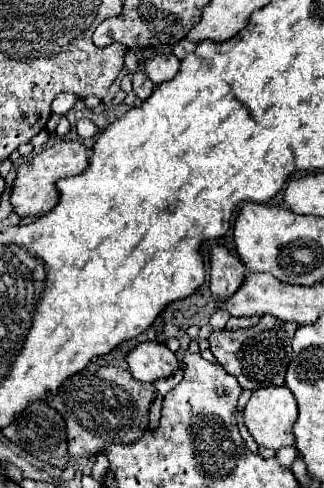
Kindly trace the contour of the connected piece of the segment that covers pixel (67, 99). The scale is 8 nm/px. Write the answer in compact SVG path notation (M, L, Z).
M61 93L61 95L57 95L57 99L53 101L51 111L53 111L53 113L59 113L59 115L65 115L77 101L79 101L77 95L73 95L73 93Z

